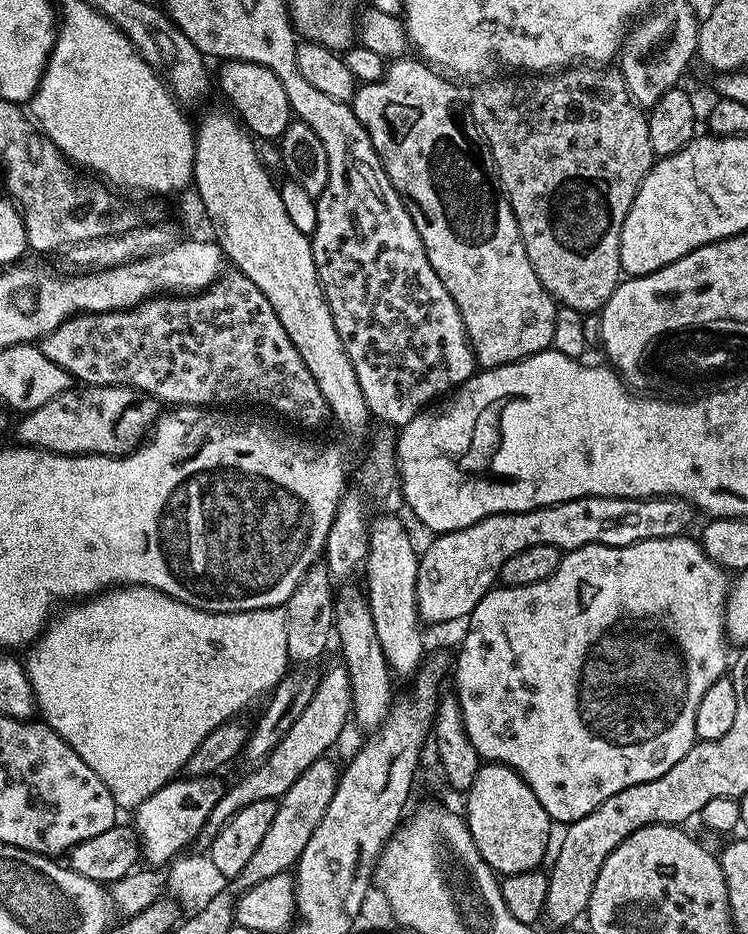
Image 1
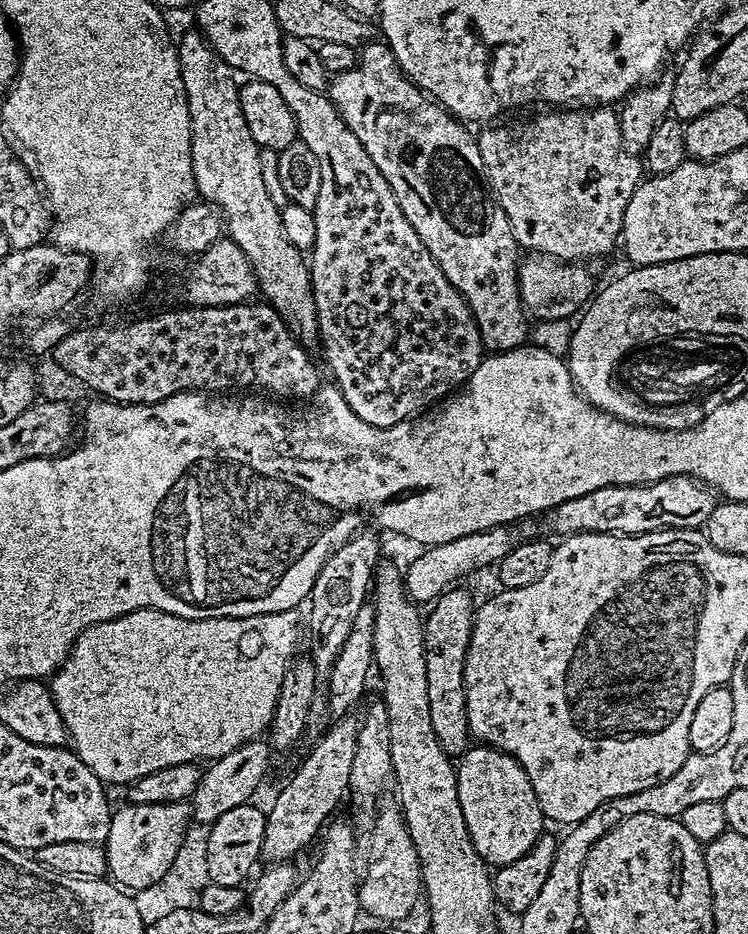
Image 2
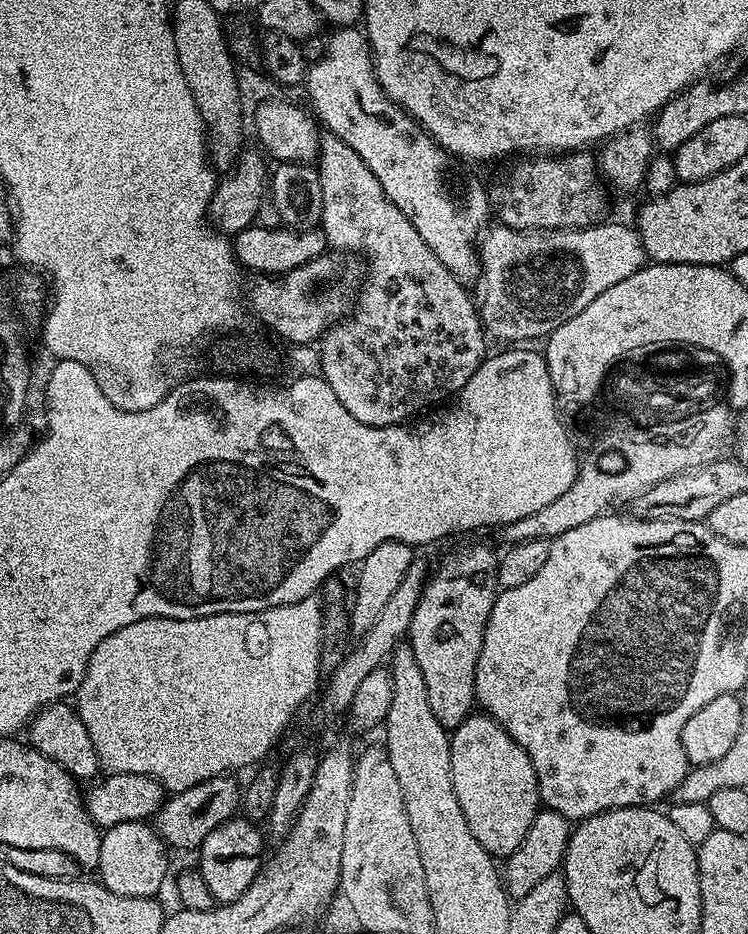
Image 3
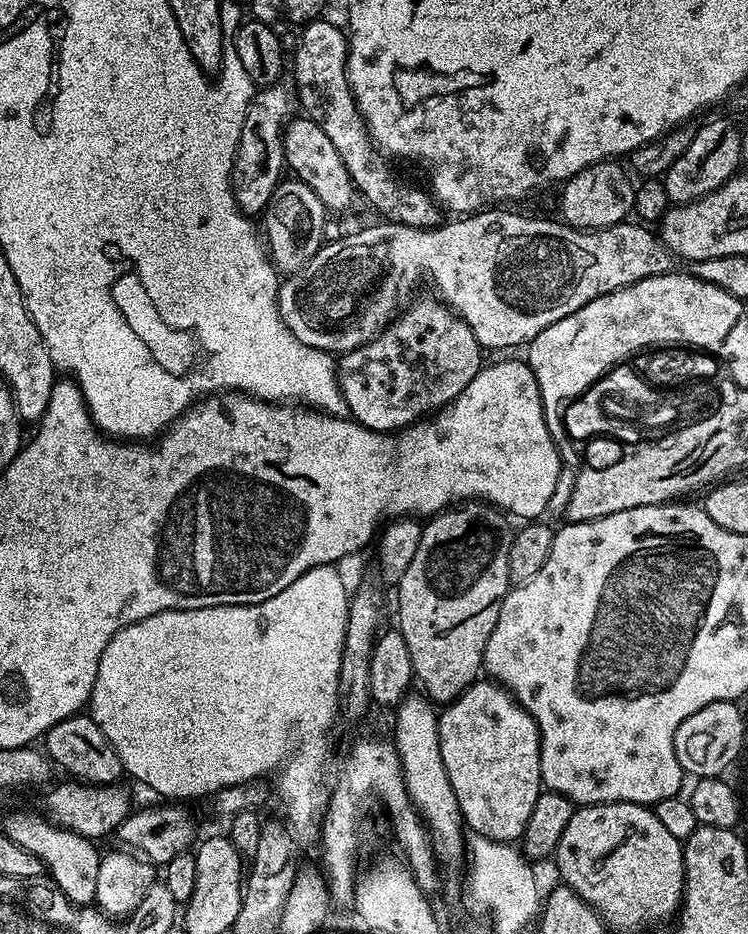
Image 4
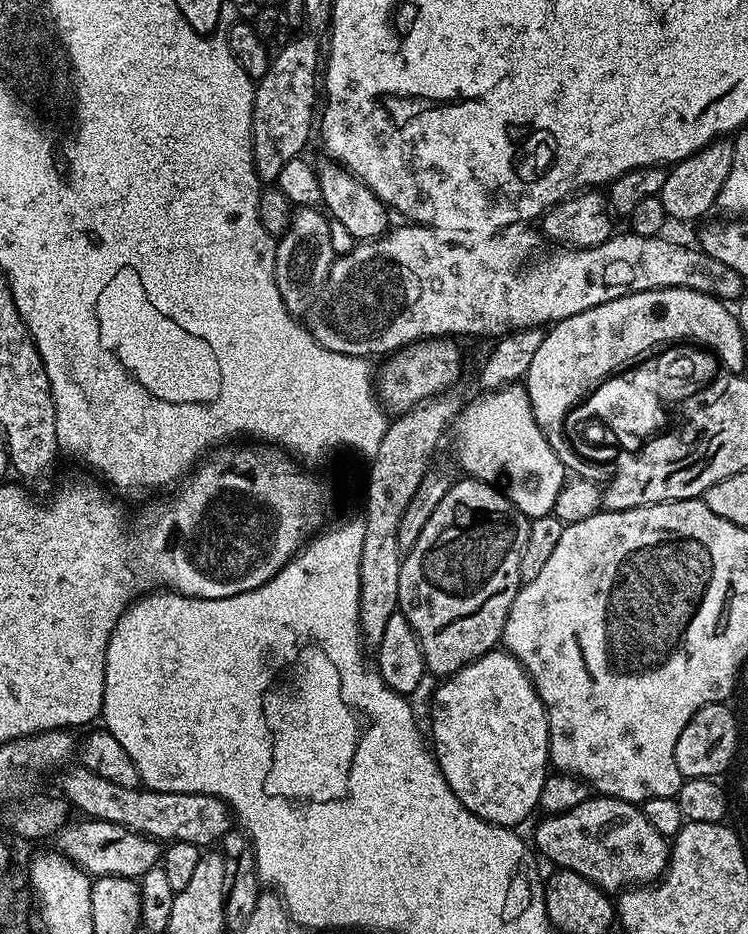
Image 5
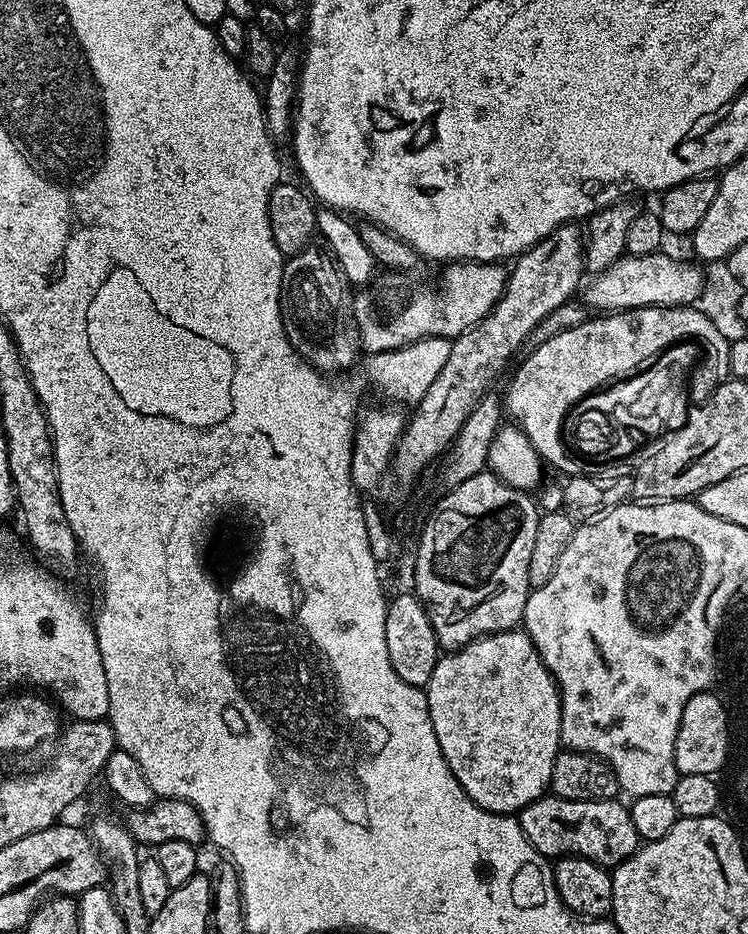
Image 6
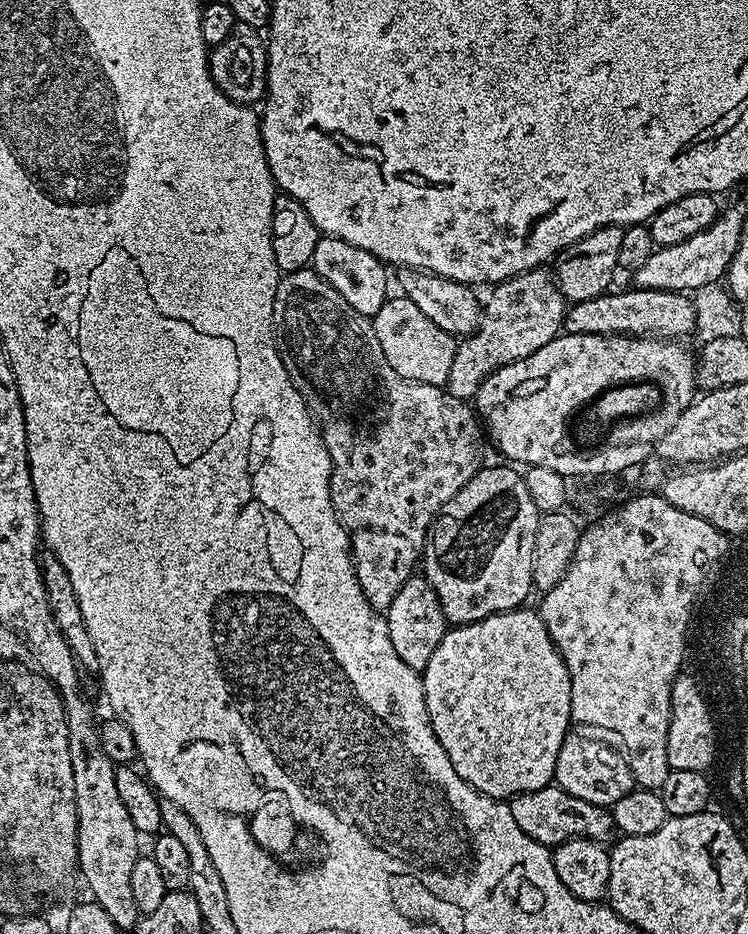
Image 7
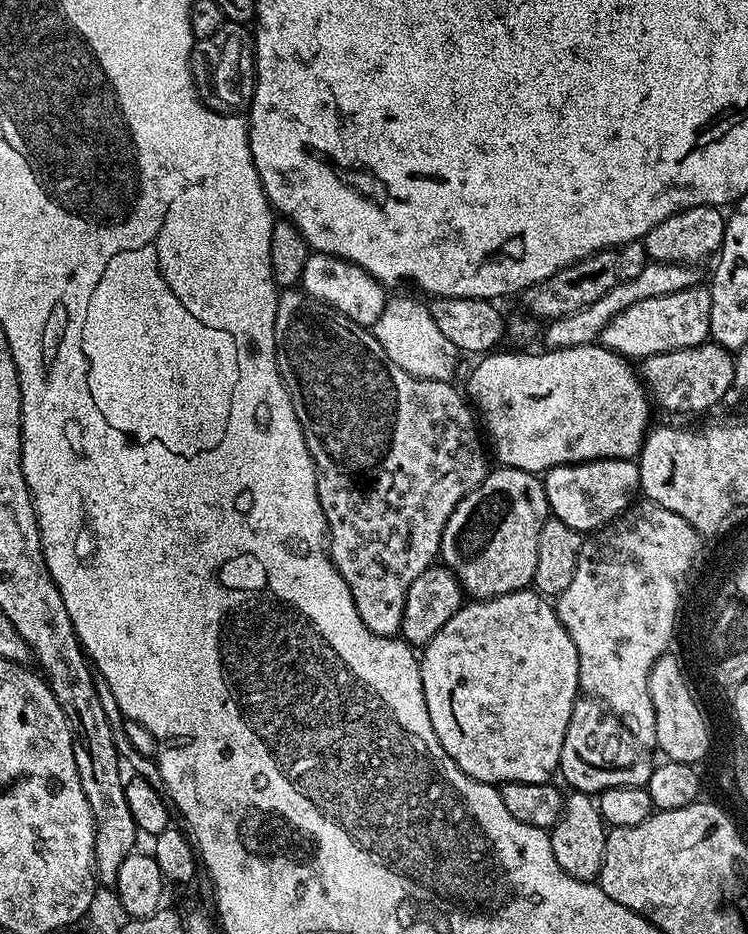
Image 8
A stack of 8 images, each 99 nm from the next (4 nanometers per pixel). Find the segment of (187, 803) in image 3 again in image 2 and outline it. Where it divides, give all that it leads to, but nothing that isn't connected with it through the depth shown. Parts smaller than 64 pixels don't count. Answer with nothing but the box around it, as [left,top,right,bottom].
[190,738,274,826]

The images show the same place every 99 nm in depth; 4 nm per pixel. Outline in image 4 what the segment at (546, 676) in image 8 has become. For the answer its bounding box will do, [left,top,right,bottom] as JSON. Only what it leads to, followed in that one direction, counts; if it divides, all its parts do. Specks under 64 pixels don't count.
[438,678,542,842]

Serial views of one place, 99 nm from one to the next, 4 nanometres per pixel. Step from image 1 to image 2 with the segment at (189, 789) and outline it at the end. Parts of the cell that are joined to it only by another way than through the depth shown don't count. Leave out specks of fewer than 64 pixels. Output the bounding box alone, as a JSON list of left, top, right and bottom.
[106,802,193,890]

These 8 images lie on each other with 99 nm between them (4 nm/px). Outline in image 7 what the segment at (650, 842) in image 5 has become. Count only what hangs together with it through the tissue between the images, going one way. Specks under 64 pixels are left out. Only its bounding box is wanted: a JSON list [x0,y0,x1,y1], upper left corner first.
[510,786,616,846]

